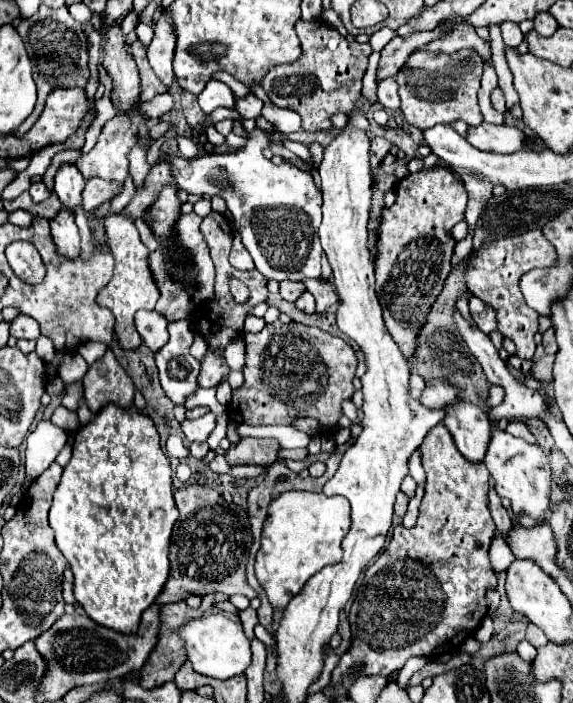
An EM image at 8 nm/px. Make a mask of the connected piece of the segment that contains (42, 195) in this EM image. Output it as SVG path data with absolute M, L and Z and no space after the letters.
M41 181L31 183L29 193L31 193L31 197L33 197L33 201L35 201L35 203L43 203L43 201L47 201L47 199L49 199L49 195L51 195L51 191L49 191Z

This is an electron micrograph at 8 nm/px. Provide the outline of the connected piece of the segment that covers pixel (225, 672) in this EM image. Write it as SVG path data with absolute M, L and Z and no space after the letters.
M203 615L199 619L191 619L177 629L177 635L185 643L187 661L201 675L213 679L231 679L235 675L243 675L251 665L251 649L249 639L243 633L241 621L231 621L223 615Z

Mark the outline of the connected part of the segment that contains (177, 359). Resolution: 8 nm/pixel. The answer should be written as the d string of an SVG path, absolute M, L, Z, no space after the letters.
M175 321L169 323L169 335L167 345L155 353L155 361L165 395L175 405L185 407L187 397L199 389L197 377L201 371L201 363L189 353L193 327L189 321Z

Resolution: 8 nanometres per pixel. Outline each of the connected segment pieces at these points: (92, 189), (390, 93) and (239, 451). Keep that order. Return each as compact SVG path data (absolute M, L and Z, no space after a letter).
M89 179L83 189L83 209L93 211L95 205L101 205L103 201L113 199L121 193L121 187L115 189L115 185L107 185L103 179Z
M393 77L379 81L379 103L385 109L397 111L399 109L399 95L397 95L397 81Z
M241 439L239 445L227 451L229 465L271 465L279 451L275 439Z

